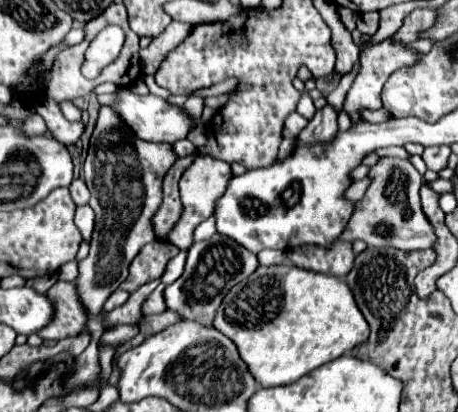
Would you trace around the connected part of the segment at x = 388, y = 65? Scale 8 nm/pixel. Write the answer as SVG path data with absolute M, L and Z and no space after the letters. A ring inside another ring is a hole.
M387 39L387 41L379 43L379 45L373 45L373 47L363 49L363 53L361 53L361 71L359 71L353 87L347 93L347 99L345 99L343 109L351 115L353 121L359 121L361 119L359 117L359 109L381 109L381 97L379 95L381 95L381 89L383 89L387 77L395 69L399 69L403 65L413 65L417 59L419 59L419 53L413 53L413 51L405 49L403 43L393 45L391 39Z

